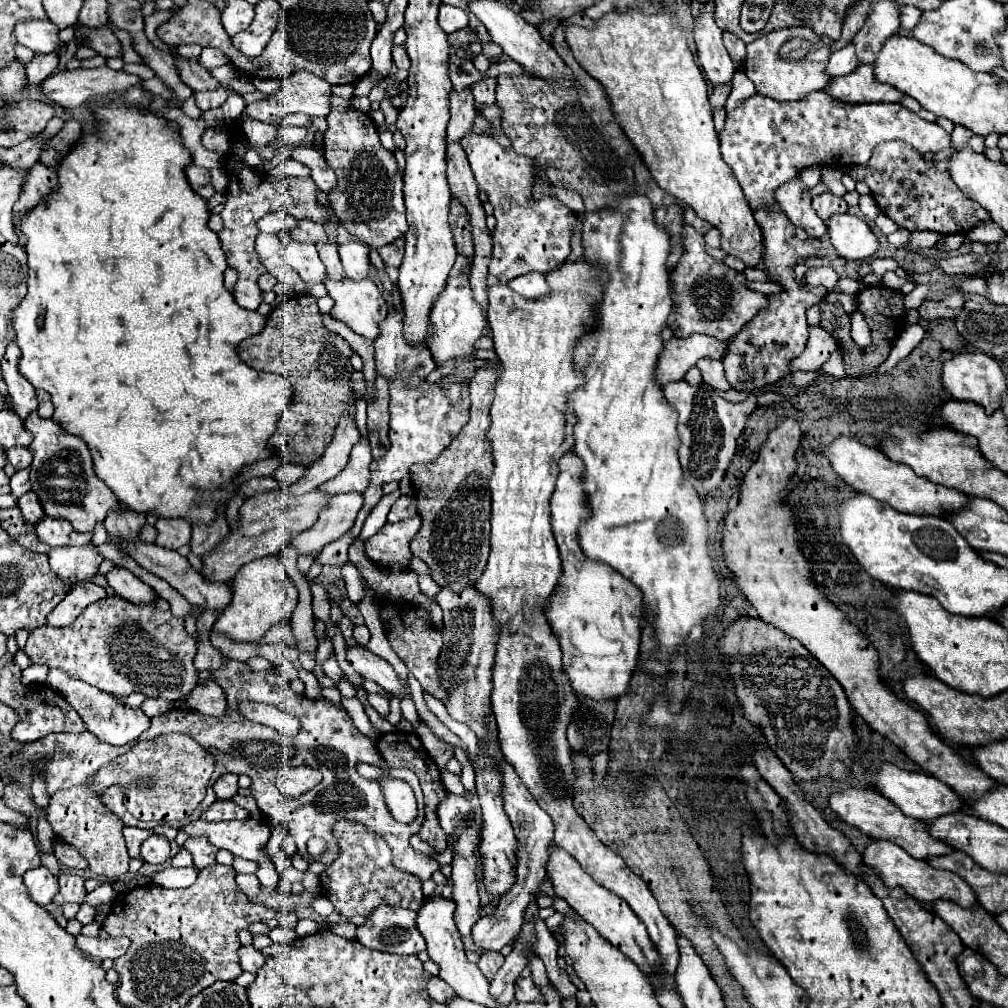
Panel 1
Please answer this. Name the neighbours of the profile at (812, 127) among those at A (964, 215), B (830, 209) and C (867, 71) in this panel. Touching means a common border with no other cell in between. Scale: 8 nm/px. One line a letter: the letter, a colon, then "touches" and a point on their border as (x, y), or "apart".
A: touches (885, 142)
B: apart
C: touches (859, 103)

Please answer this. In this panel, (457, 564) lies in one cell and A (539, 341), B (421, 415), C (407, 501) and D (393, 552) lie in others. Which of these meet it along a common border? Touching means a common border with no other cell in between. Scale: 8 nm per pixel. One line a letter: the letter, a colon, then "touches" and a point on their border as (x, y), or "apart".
A: touches (493, 468)
B: touches (453, 438)
C: touches (416, 501)
D: touches (415, 534)

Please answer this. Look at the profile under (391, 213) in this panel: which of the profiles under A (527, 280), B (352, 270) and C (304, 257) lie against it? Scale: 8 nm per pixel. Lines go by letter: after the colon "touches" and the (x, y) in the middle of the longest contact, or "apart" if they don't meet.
A: apart
B: touches (363, 242)
C: apart

